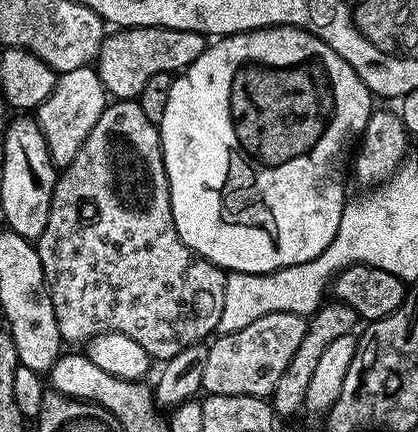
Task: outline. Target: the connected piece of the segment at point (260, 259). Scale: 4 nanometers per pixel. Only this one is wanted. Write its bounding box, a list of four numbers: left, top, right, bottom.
[159,25,375,273]

